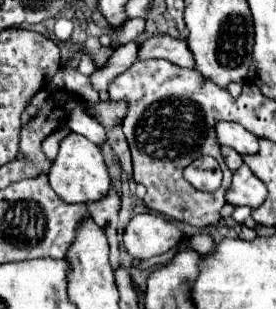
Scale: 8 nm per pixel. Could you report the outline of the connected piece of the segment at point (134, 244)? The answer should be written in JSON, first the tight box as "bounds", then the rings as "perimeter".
{"bounds":[124,213,184,259],"perimeter":[[[160,213],[134,215],[124,231],[124,247],[134,259],[150,259],[176,247],[184,233],[178,225]]]}

